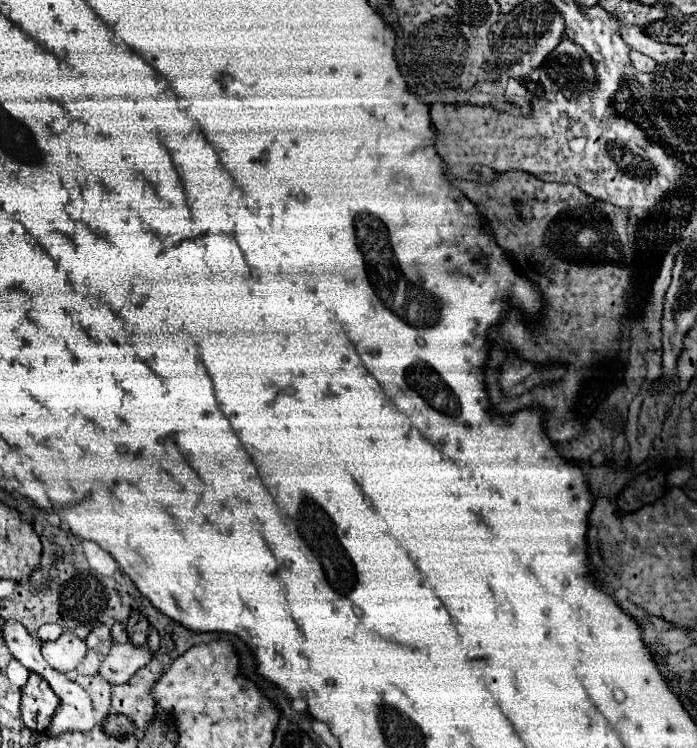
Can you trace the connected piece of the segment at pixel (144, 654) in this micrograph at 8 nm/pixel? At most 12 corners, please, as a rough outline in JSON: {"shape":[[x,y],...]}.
{"shape":[[113,644],[99,676],[113,686],[125,684],[149,664],[147,646]]}

